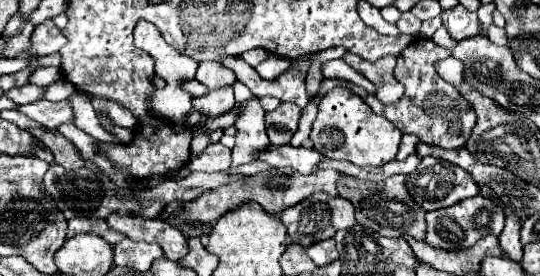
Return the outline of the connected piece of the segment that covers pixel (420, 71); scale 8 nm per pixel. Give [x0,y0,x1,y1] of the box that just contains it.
[341,39,477,149]

